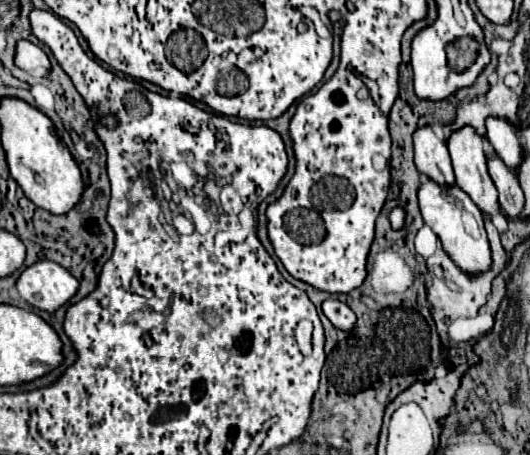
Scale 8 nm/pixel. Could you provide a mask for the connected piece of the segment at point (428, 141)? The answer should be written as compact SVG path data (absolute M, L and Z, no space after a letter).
M421 125L413 131L413 151L417 169L439 185L453 185L453 169L445 141L441 141L429 125Z

